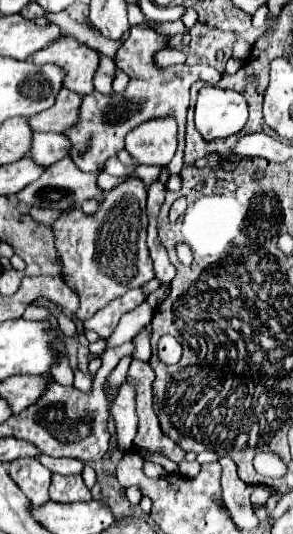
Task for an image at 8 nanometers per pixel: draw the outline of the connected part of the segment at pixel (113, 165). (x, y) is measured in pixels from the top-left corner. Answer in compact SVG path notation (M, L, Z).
M116 155L110 157L110 159L106 159L106 163L104 163L104 171L110 173L110 175L116 175L116 177L126 177L126 175L128 175L128 167L122 165L122 163L118 161Z

